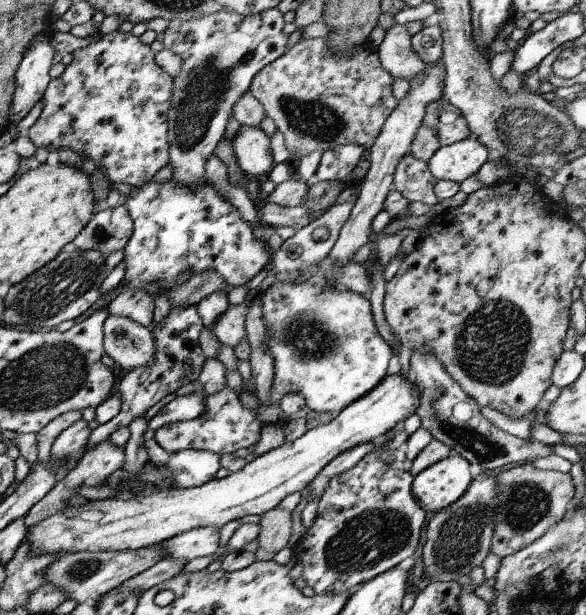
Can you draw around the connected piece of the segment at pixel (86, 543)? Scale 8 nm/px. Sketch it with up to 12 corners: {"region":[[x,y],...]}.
{"region":[[390,374],[331,422],[198,487],[68,506],[32,555],[128,551],[265,514],[391,434],[420,388]]}

